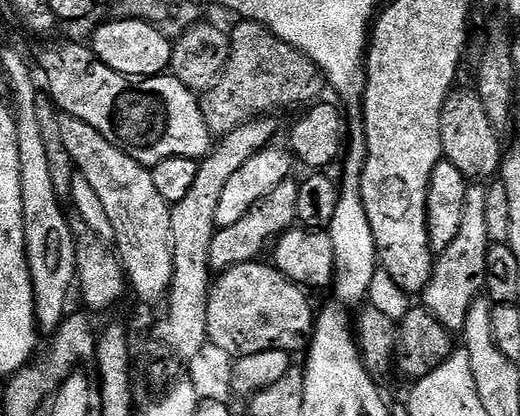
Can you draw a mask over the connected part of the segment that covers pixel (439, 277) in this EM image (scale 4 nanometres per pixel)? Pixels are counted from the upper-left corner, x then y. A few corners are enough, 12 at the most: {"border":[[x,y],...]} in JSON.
{"border":[[487,185],[439,251],[423,309],[463,331],[484,290]]}

